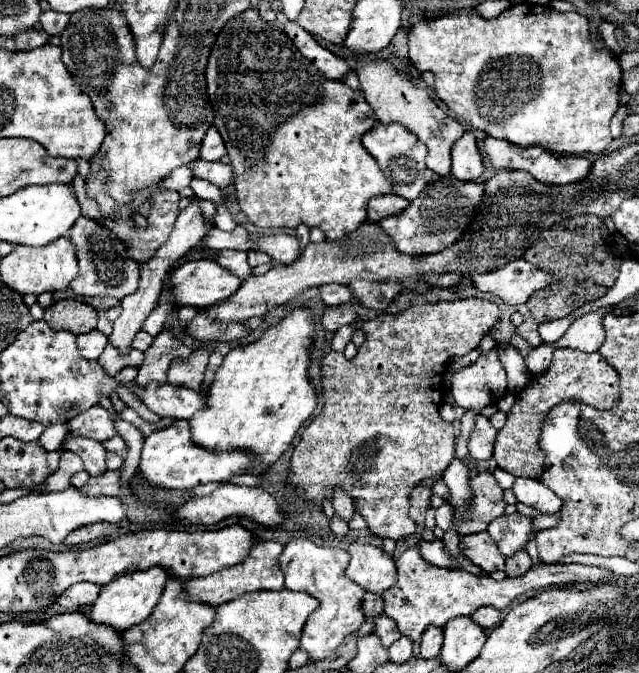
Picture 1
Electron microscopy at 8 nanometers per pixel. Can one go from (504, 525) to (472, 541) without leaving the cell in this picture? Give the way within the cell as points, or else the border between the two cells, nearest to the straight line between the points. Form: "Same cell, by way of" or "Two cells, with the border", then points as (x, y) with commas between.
Two cells, with the border (487, 531), (493, 537), (495, 544), (497, 544), (498, 549), (501, 551), (501, 554), (503, 554), (503, 556), (506, 557)

